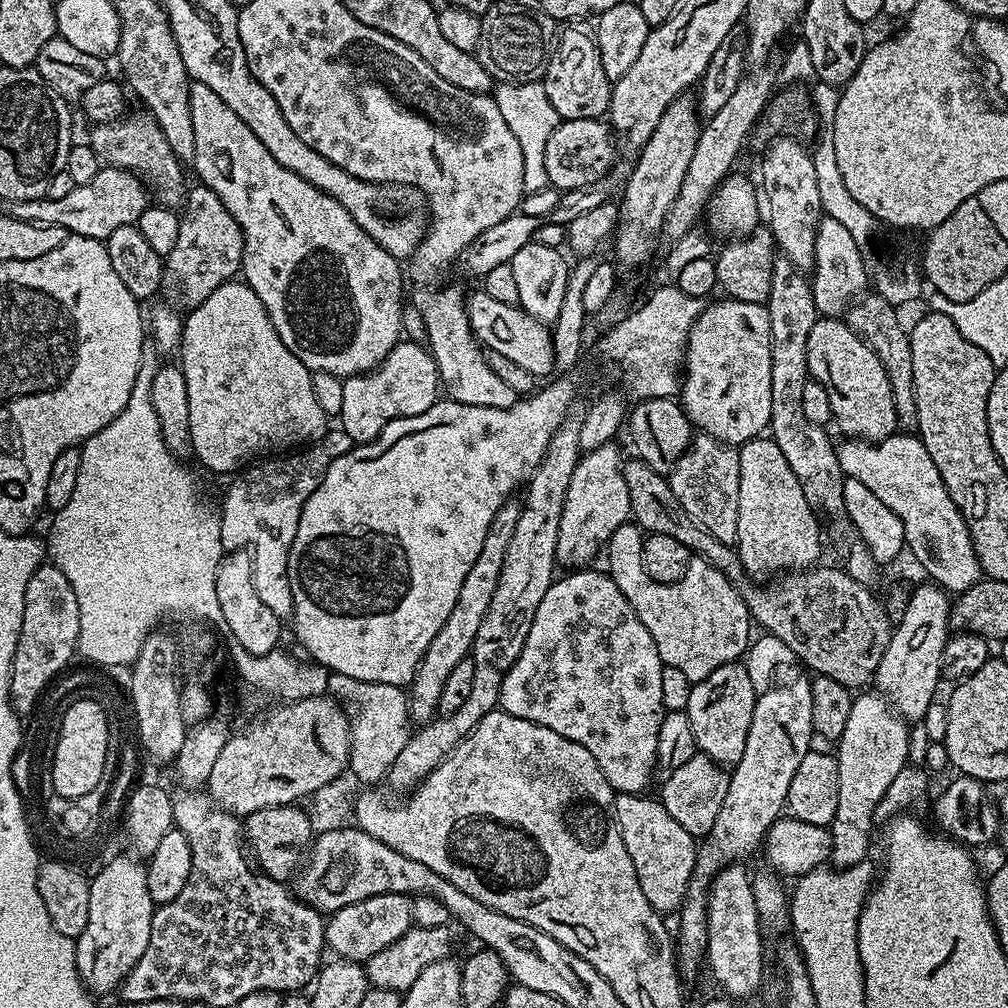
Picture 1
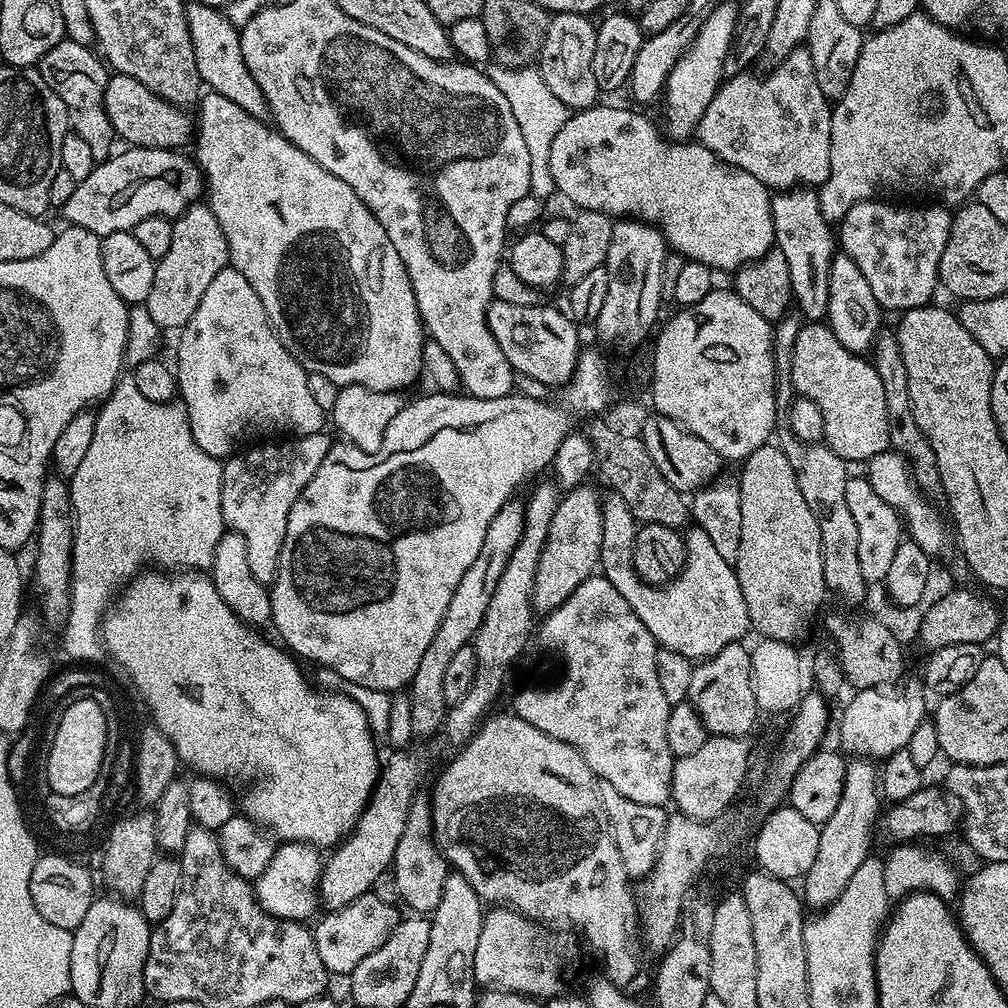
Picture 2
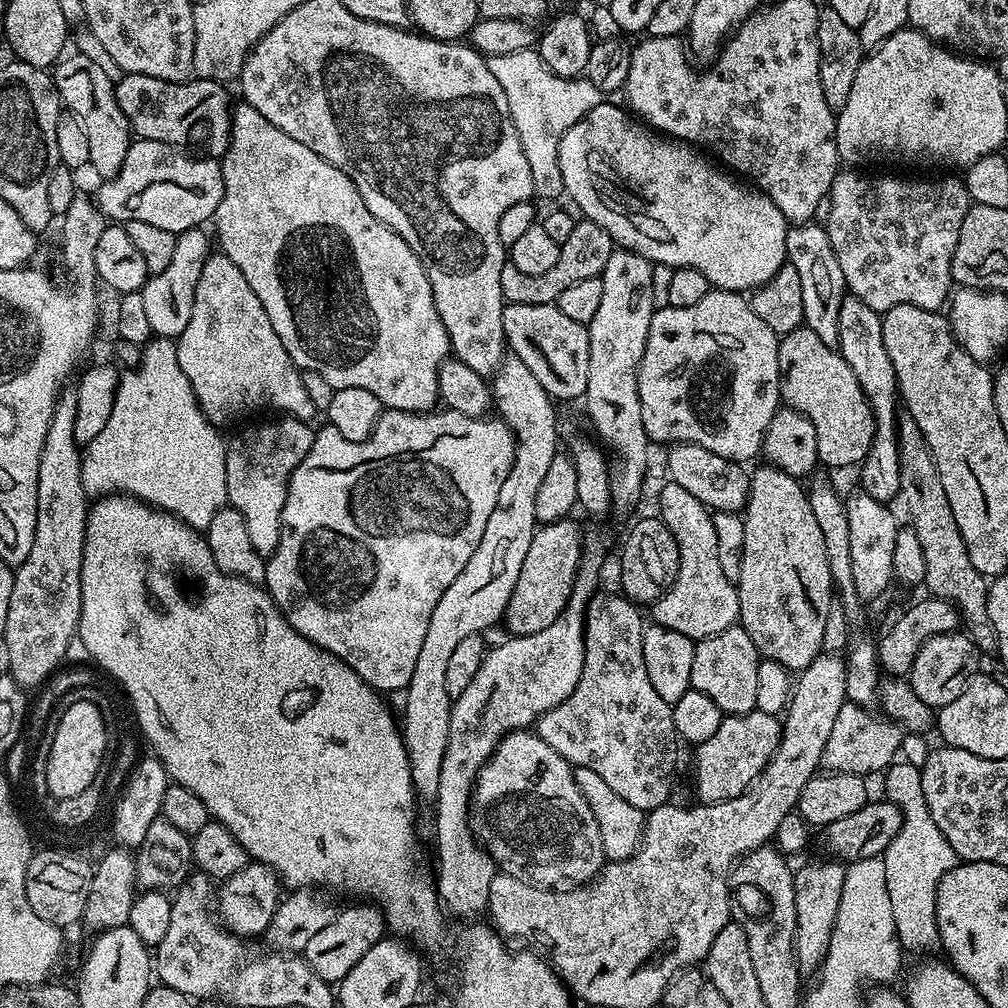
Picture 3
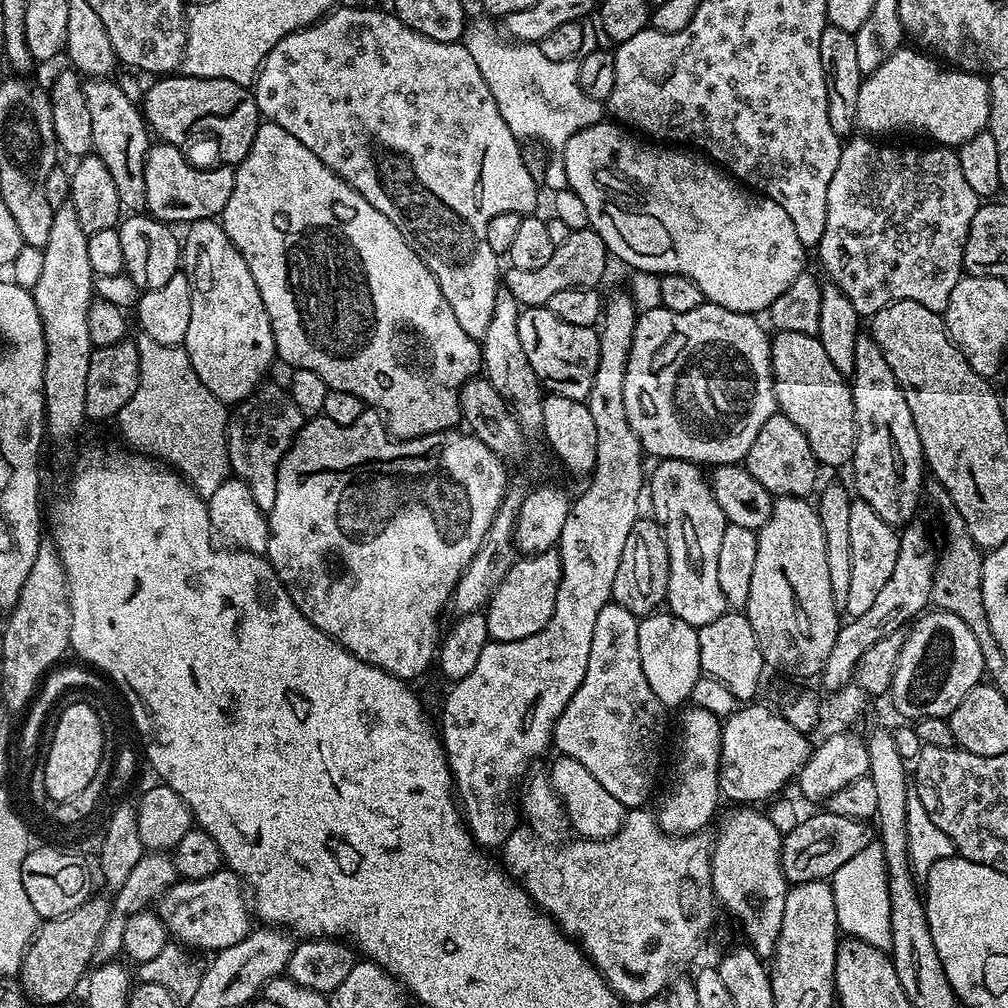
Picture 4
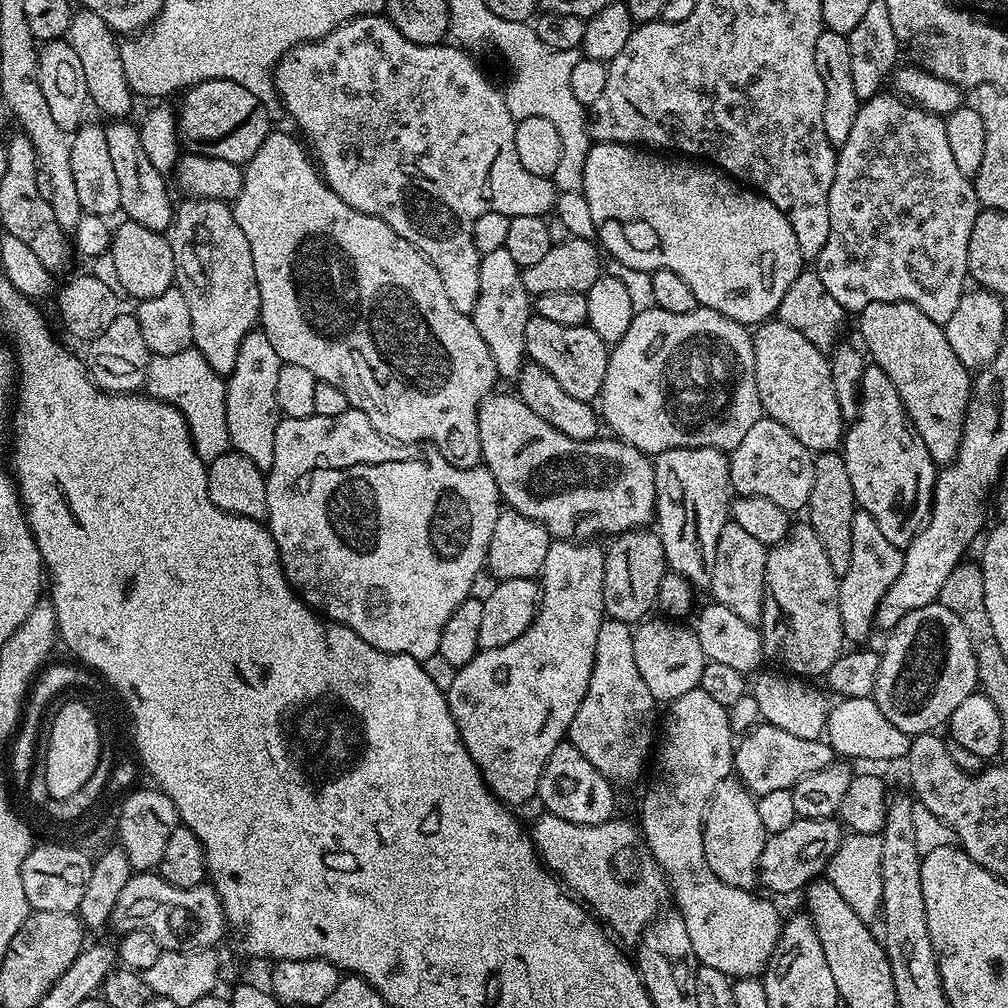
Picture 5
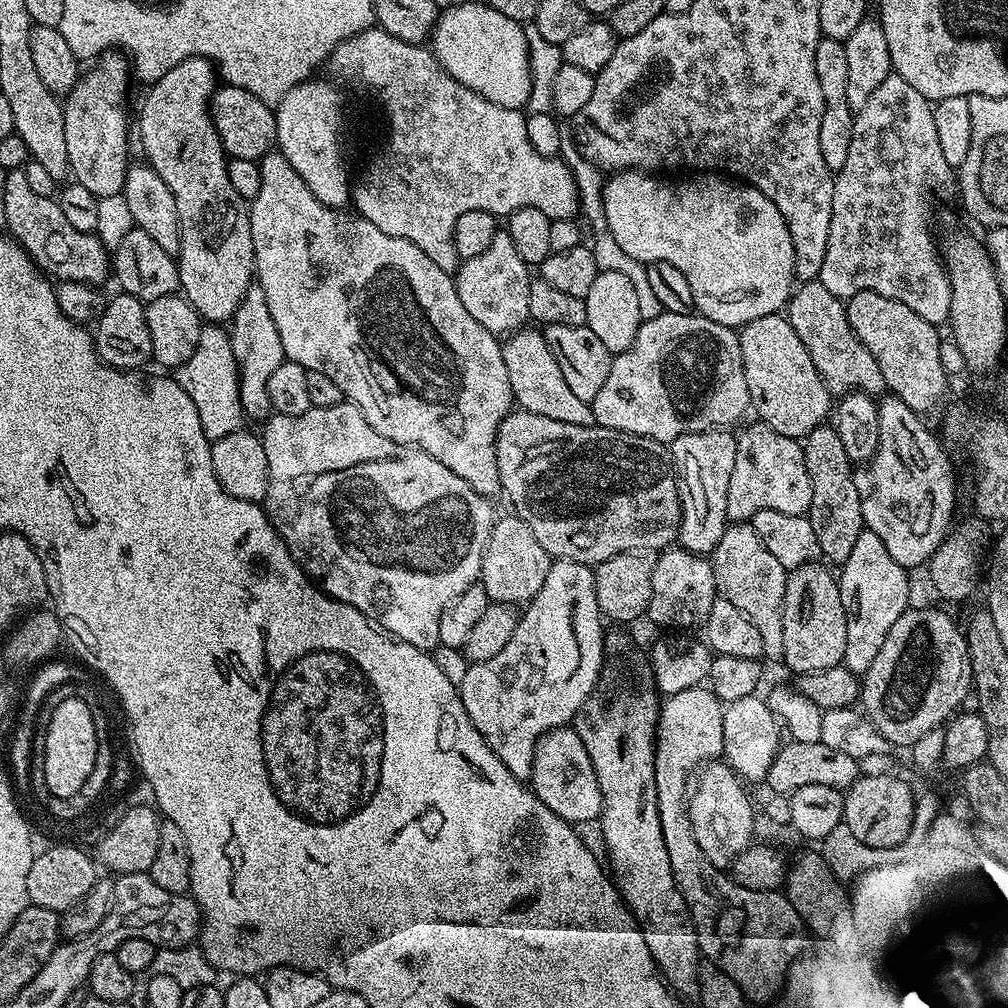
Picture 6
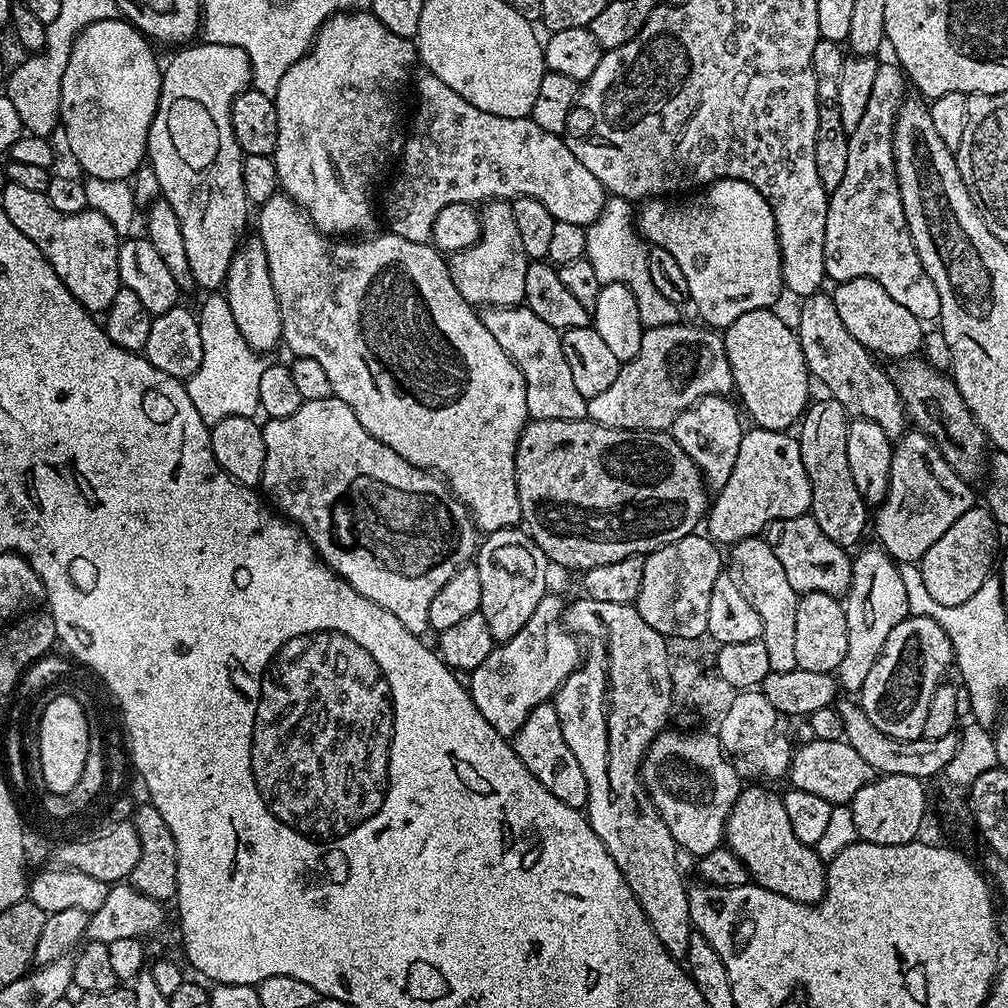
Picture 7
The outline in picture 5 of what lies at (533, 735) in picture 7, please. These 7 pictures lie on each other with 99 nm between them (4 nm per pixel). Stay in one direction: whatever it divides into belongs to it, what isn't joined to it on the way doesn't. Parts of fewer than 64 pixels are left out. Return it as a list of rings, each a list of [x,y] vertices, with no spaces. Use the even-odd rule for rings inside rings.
[[[561,742],[554,746],[550,758],[546,758],[546,766],[542,770],[538,800],[544,803],[544,812],[553,812],[558,818],[566,818],[566,822],[579,824],[601,824],[613,819],[616,808],[616,796],[612,793],[613,785],[578,750],[578,746]]]

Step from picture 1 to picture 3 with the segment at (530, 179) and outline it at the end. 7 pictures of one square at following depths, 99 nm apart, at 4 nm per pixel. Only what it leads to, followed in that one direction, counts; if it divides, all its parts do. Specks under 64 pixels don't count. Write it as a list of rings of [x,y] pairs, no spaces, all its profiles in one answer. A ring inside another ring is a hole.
[[[527,48],[514,54],[498,54],[487,57],[490,74],[498,78],[498,86],[506,94],[509,118],[516,128],[530,166],[532,190],[537,197],[552,200],[565,195],[562,170],[558,166],[558,146],[560,139],[594,106],[605,103],[606,93],[598,90],[594,82],[586,78],[567,80],[550,71],[542,62],[539,51]]]

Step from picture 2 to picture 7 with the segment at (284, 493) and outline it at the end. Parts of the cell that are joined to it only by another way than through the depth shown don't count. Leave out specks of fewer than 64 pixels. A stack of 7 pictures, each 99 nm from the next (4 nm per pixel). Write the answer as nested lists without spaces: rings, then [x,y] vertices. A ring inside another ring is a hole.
[[[258,238],[245,239],[230,258],[230,270],[222,285],[222,294],[228,299],[234,323],[246,338],[252,351],[268,354],[282,340],[282,314],[278,310],[278,294],[274,294],[274,282],[270,282],[270,262],[266,250]]]

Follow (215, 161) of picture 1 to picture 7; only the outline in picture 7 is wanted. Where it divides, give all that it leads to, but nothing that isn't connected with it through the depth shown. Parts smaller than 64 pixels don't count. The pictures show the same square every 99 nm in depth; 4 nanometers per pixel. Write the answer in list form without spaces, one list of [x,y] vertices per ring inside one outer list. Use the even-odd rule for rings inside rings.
[[[277,194],[269,198],[267,202],[259,205],[260,212],[260,232],[258,239],[262,242],[262,246],[266,250],[266,258],[270,262],[270,282],[274,282],[274,294],[278,294],[278,310],[282,314],[282,344],[292,351],[293,357],[309,356],[314,358],[314,362],[322,365],[322,371],[330,378],[330,386],[332,387],[332,395],[337,396],[342,402],[346,402],[346,406],[350,406],[350,410],[354,410],[354,414],[358,418],[358,422],[362,422],[362,426],[366,426],[366,430],[374,438],[378,438],[378,442],[382,442],[386,446],[390,446],[390,450],[394,450],[394,454],[398,454],[402,458],[406,458],[406,462],[410,462],[419,468],[426,468],[429,472],[440,477],[445,481],[449,488],[452,489],[452,495],[457,496],[468,510],[469,516],[472,518],[473,524],[481,533],[487,534],[497,532],[503,528],[511,528],[521,523],[520,507],[518,506],[518,486],[516,485],[516,447],[520,441],[520,433],[524,431],[524,425],[529,423],[530,417],[526,410],[526,382],[522,370],[518,370],[518,366],[510,358],[510,354],[506,354],[506,350],[502,350],[502,346],[498,346],[498,341],[494,339],[494,334],[490,334],[490,330],[486,330],[486,326],[480,320],[480,313],[473,305],[467,304],[462,298],[462,294],[458,294],[458,286],[454,286],[454,282],[448,273],[448,260],[441,253],[432,247],[431,243],[419,244],[418,242],[410,242],[401,236],[393,236],[391,234],[383,234],[384,236],[372,236],[369,240],[360,240],[364,238],[329,238],[316,229],[308,219],[306,213],[290,199],[287,194]]]

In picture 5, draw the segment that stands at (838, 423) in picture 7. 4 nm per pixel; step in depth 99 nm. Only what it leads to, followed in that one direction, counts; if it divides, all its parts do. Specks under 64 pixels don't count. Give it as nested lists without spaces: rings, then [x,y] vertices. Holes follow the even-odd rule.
[[[839,451],[819,453],[814,459],[814,486],[810,490],[806,520],[812,525],[814,534],[818,534],[818,542],[822,542],[822,550],[826,550],[826,558],[830,558],[830,566],[837,578],[850,570],[850,546],[854,542],[850,526],[856,511],[854,486],[850,486],[850,474],[843,455]]]

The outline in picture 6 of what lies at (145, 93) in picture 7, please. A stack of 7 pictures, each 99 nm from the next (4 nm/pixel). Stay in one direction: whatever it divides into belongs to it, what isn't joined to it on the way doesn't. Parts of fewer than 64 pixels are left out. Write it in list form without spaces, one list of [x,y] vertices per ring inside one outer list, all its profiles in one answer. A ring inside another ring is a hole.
[[[108,50],[92,66],[89,72],[87,69],[76,81],[63,101],[68,166],[71,179],[86,186],[90,194],[98,198],[118,196],[124,191],[130,163],[128,150],[130,117],[124,109],[128,104],[130,64],[119,51]]]

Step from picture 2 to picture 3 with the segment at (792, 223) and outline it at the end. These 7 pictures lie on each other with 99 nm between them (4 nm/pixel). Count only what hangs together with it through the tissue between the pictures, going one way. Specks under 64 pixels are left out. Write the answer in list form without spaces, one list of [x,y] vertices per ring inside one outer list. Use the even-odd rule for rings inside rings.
[[[816,222],[789,227],[786,250],[787,263],[792,264],[794,270],[798,270],[798,282],[802,282],[803,327],[814,330],[814,334],[818,334],[818,338],[822,338],[826,346],[836,348],[840,342],[838,310],[842,310],[846,289],[842,266],[838,266],[838,258],[834,258],[834,246],[830,246],[827,227]]]

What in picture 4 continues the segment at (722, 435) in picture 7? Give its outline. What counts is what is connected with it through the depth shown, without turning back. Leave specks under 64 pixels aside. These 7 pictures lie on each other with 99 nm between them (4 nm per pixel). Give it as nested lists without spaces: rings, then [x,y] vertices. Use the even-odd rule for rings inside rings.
[[[660,460],[657,468],[650,472],[650,492],[652,488],[652,512],[660,532],[664,535],[670,570],[668,571],[667,611],[673,616],[682,618],[690,626],[701,628],[723,612],[729,611],[726,598],[718,586],[718,546],[722,542],[722,534],[728,525],[728,519],[722,514],[722,506],[712,493],[709,477],[702,473],[701,465],[692,464],[689,460]]]

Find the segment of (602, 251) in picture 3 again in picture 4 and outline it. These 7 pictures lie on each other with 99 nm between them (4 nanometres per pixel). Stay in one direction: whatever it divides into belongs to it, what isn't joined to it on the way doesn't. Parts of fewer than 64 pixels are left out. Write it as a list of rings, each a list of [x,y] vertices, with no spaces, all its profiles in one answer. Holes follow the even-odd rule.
[[[591,226],[577,227],[570,234],[570,238],[566,238],[566,242],[556,245],[554,254],[550,254],[549,260],[538,270],[518,270],[509,267],[503,273],[503,287],[510,293],[514,294],[514,298],[524,308],[543,308],[550,302],[550,297],[558,294],[561,290],[570,290],[571,288],[595,288],[601,282],[600,279],[608,272],[608,260],[610,261],[610,253],[607,246],[602,242],[602,238],[598,238],[598,234]]]

